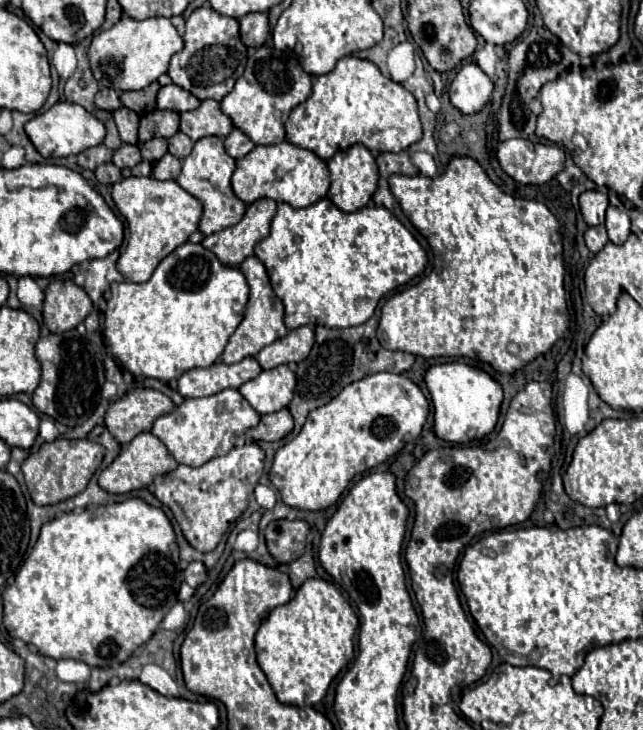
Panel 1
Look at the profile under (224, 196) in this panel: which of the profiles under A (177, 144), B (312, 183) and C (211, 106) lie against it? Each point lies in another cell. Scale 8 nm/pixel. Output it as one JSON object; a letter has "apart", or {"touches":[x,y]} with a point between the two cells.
{"A":{"touches":[190,152]},"B":{"touches":[233,189]},"C":{"touches":[208,136]}}

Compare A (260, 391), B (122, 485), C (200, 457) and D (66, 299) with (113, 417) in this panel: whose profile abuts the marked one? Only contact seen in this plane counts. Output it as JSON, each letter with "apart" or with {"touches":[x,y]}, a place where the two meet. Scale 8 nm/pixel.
{"A":"apart","B":{"touches":[135,436]},"C":{"touches":[160,416]},"D":"apart"}

